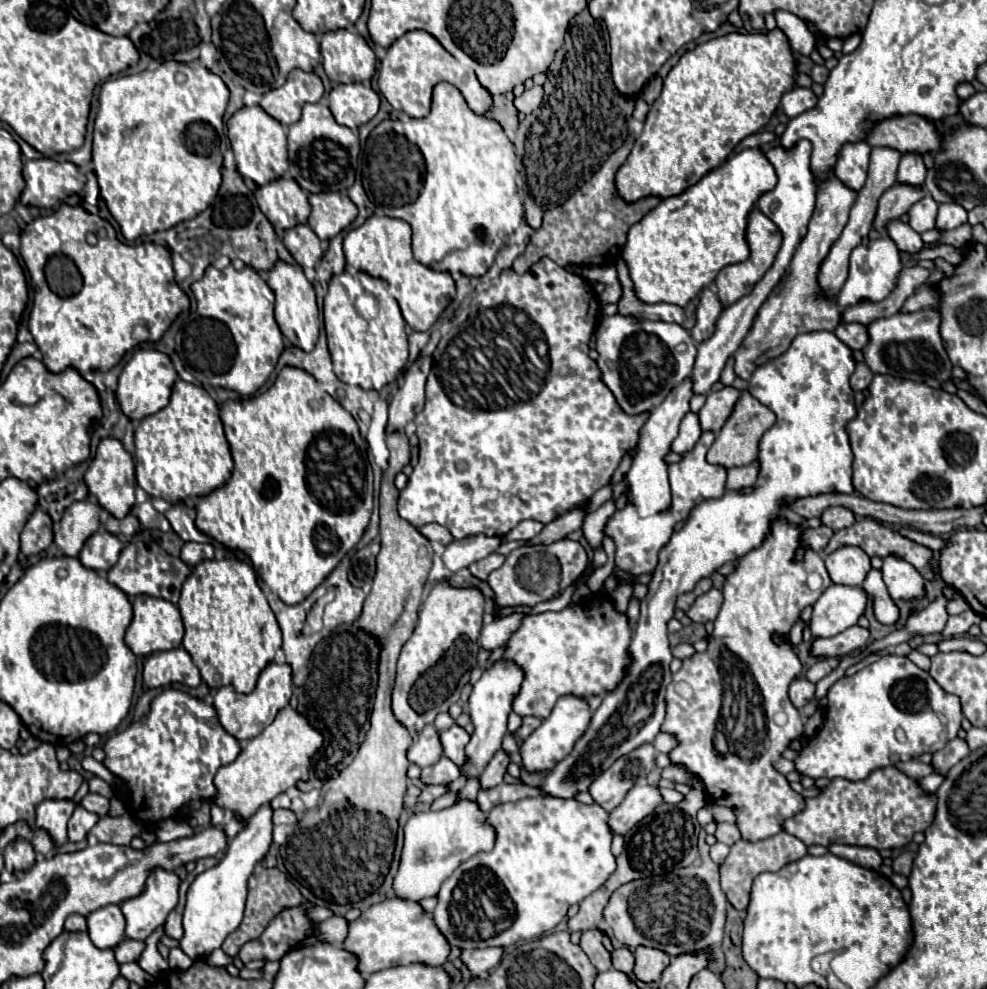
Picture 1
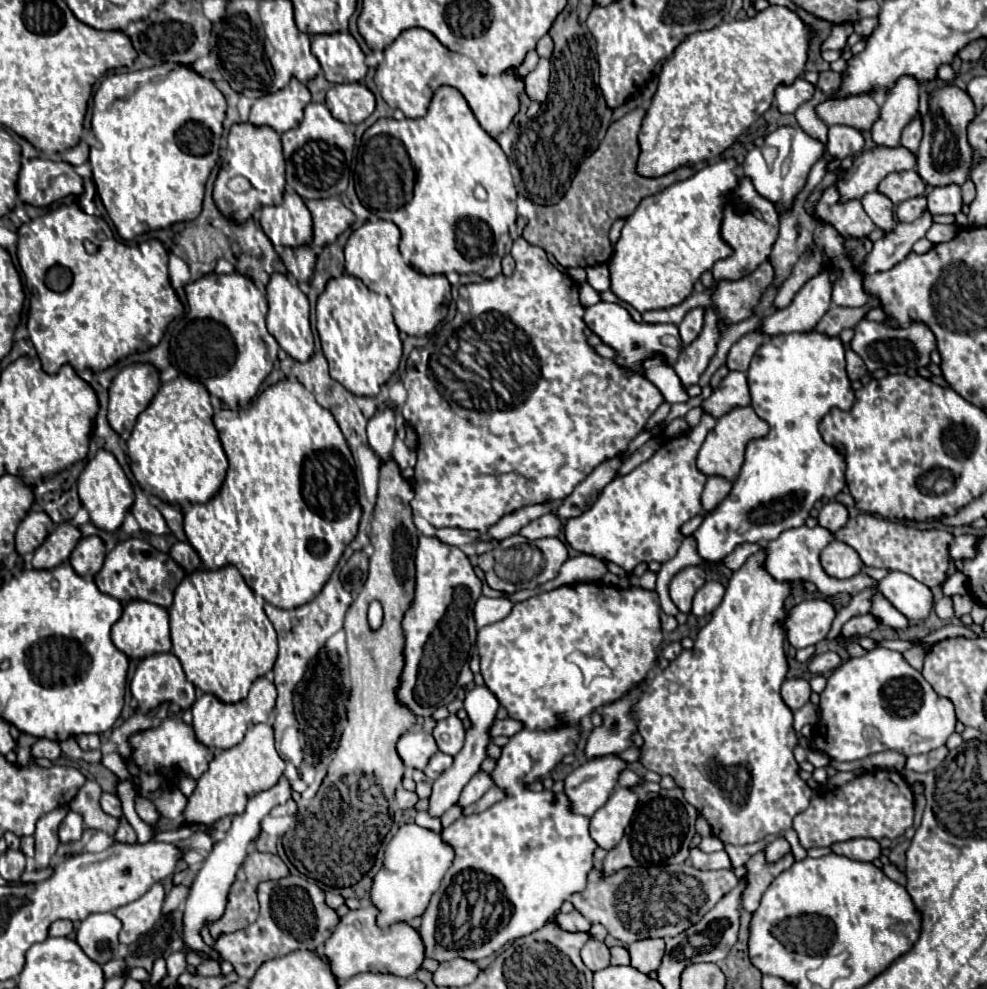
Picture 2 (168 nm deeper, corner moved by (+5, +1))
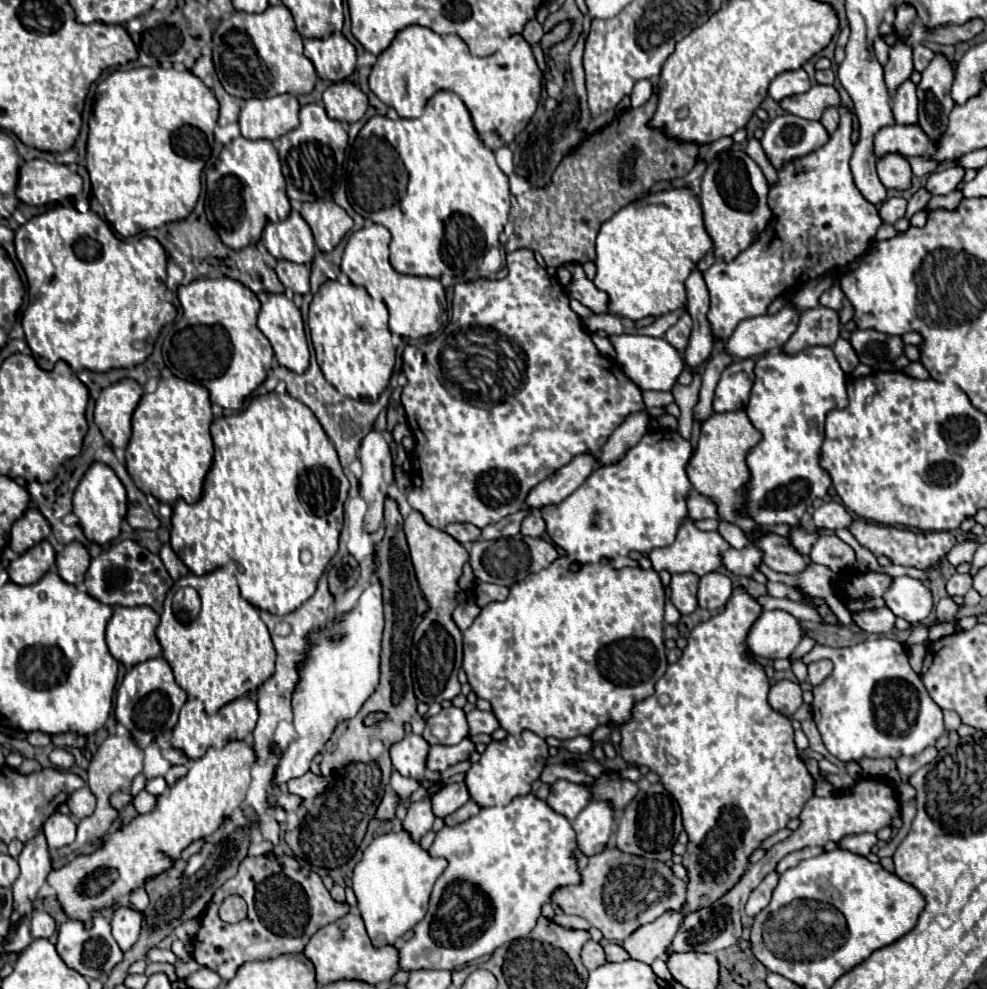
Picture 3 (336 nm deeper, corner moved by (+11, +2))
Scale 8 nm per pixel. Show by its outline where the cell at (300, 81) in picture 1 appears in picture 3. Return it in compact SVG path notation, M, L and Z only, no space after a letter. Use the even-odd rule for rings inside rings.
M293 94L251 98L239 114L241 136L249 140L277 140L299 126L299 102Z

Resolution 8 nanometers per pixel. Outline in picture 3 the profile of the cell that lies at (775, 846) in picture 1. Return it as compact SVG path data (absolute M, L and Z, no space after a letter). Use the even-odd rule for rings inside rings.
M777 872L767 874L765 880L751 892L749 902L747 902L747 906L745 906L745 914L747 914L747 916L757 916L757 914L769 904L771 894L773 894L773 890L775 890L775 886L777 886L777 878L779 878Z

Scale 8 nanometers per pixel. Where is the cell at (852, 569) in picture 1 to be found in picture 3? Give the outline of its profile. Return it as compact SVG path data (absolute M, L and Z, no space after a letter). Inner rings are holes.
M819 536L809 552L811 560L815 564L829 566L835 574L841 574L845 570L855 570L855 552L849 544L839 540L837 536Z

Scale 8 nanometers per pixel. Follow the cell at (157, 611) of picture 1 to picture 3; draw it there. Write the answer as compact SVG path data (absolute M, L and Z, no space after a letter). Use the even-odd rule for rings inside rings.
M115 606L113 616L107 624L107 646L109 652L117 662L121 662L125 668L133 668L135 664L141 664L143 660L157 658L161 654L161 646L155 638L155 628L159 624L159 614L153 608L147 606L135 606L135 608L123 608Z

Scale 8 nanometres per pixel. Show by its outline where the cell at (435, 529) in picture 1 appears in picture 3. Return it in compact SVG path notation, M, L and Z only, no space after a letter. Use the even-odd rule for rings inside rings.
M449 524L445 528L457 542L461 542L464 548L469 551L473 542L481 538L481 530L475 528L473 524Z

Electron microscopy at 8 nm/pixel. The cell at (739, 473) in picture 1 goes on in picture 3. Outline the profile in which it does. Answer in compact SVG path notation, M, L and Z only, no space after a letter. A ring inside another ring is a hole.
M691 494L687 500L687 512L691 520L705 520L705 518L717 518L717 508L715 504L701 496L701 494Z

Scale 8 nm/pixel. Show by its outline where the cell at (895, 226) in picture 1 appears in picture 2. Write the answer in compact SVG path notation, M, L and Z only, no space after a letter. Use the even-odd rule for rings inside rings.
M877 191L867 193L867 195L861 199L861 205L863 205L865 213L871 217L871 221L873 221L881 231L891 233L891 231L895 229L897 223L895 223L895 217L893 217L893 203L891 203L885 195L881 195L881 193L877 193Z

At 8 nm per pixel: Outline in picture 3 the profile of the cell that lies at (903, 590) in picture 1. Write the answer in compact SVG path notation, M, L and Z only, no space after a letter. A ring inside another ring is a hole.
M909 576L895 578L883 598L893 614L907 622L923 622L933 608L931 590L921 580Z

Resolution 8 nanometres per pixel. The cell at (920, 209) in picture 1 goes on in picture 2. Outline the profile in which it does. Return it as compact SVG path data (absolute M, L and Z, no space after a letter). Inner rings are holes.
M921 195L921 197L913 197L913 199L907 199L901 205L897 205L895 215L901 223L913 223L915 219L919 219L923 215L925 209L927 209L925 195Z

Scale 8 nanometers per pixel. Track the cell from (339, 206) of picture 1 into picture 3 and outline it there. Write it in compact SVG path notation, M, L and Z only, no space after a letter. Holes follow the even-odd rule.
M327 200L303 202L301 216L315 236L315 246L323 252L331 252L353 228L351 216L341 206Z

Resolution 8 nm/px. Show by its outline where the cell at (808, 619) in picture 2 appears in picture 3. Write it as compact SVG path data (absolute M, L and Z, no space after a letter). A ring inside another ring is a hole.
M783 610L761 612L747 634L747 648L757 658L789 658L799 640L803 638L803 630L795 616Z

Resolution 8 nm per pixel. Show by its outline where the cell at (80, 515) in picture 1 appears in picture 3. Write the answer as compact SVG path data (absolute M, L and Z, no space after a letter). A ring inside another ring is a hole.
M43 540L37 546L29 548L17 560L13 560L7 568L9 580L15 584L35 584L43 574L53 570L55 564L55 550L53 546Z

